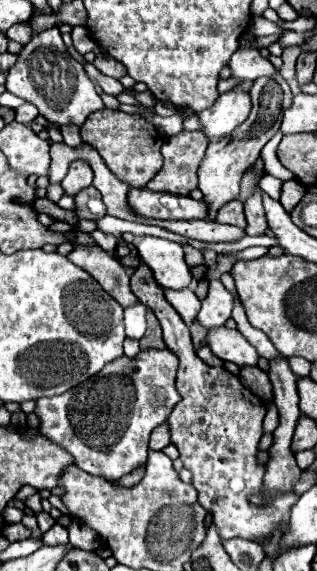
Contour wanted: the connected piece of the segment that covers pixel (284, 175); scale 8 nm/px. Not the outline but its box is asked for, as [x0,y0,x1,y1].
[262,132,294,180]

